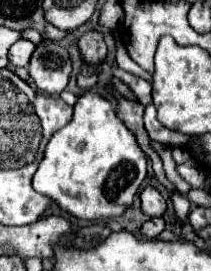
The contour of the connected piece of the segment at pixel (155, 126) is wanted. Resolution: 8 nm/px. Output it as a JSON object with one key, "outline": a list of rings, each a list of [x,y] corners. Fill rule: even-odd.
{"outline":[[[148,105],[146,111],[144,111],[144,125],[146,125],[146,131],[150,135],[152,141],[158,141],[162,145],[188,145],[188,135],[182,135],[178,131],[172,131],[168,127],[164,127],[158,119],[156,119],[156,107],[154,105]]]}

